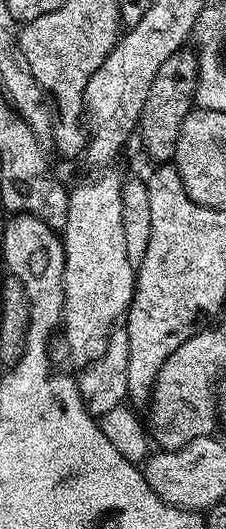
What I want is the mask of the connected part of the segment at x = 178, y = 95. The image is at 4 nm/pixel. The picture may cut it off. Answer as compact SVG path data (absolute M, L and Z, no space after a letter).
M183 47L170 55L157 71L138 120L138 140L155 164L167 164L173 160L180 126L195 108L197 95L198 54L193 48Z

